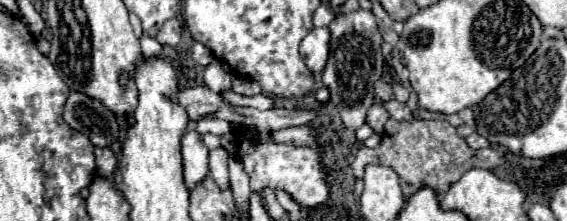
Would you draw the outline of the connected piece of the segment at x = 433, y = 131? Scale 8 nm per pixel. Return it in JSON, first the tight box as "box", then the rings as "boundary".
{"box":[352,120,506,198],"boundary":[[[388,120],[384,126],[382,142],[378,148],[366,148],[362,146],[352,162],[352,172],[356,178],[364,176],[366,164],[384,164],[398,172],[400,186],[406,198],[416,194],[420,188],[428,186],[438,196],[444,196],[446,190],[460,180],[462,174],[466,174],[472,168],[496,168],[506,164],[504,156],[494,148],[484,150],[472,150],[466,146],[464,138],[456,136],[456,128],[450,126],[446,120],[410,120],[410,122],[398,122]]]}

